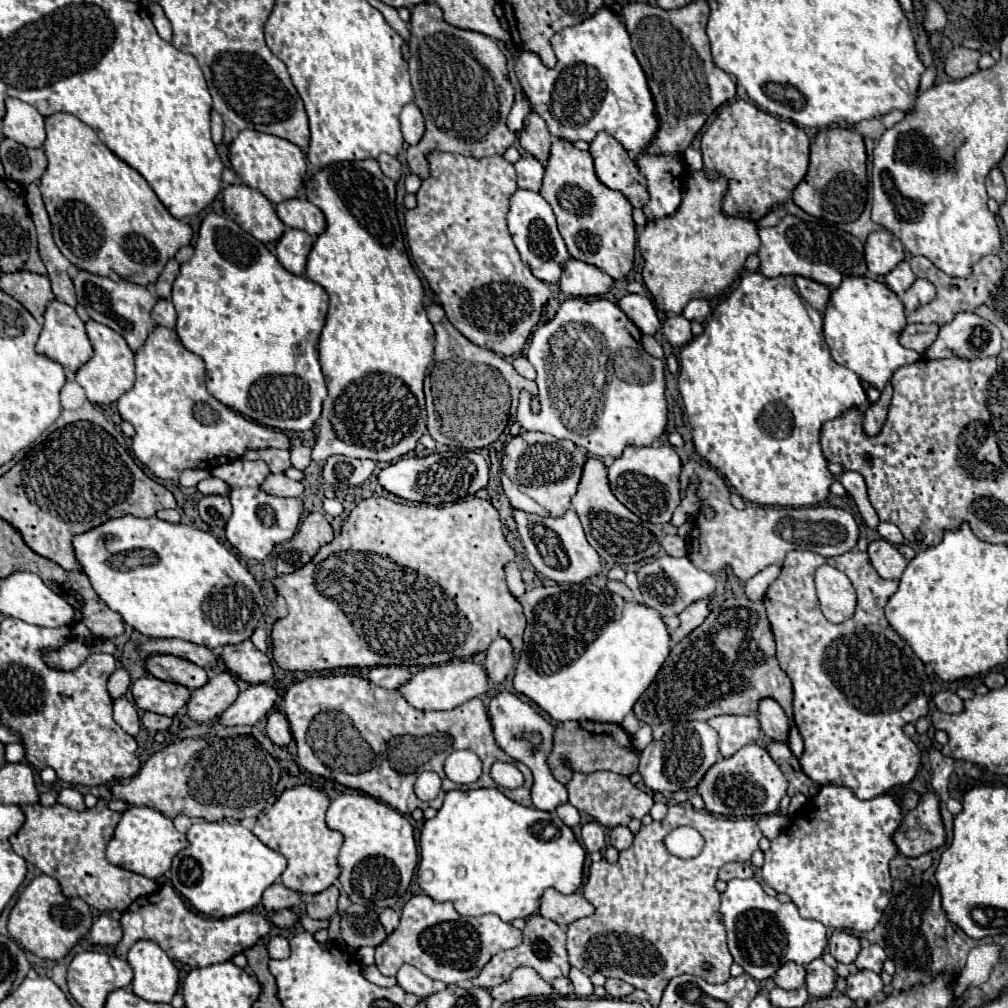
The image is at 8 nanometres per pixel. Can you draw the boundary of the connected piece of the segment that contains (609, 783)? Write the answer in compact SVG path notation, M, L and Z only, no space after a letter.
M595 771L595 773L573 773L573 779L567 783L569 803L587 815L591 815L603 827L629 825L631 819L643 819L653 807L653 797L637 789L625 775L613 771Z

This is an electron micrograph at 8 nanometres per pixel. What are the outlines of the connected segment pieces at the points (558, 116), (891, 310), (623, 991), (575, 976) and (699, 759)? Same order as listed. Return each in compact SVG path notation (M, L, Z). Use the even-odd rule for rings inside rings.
M601 7L593 17L575 27L565 27L555 33L551 45L557 55L557 65L547 69L533 51L519 51L515 61L517 79L525 95L533 101L551 135L567 141L583 139L591 143L597 133L605 131L615 137L647 179L649 203L643 207L647 221L667 217L677 211L681 203L681 189L687 179L687 165L683 153L651 155L649 145L661 121L655 113L655 101L647 85L647 75L639 65L629 33L619 15Z
M845 277L845 281L831 293L831 301L823 315L825 341L833 361L851 369L861 381L879 391L883 391L899 367L921 359L919 353L913 353L899 343L905 325L907 319L901 299L887 289L885 283L869 277Z
M607 979L605 989L607 989L607 993L609 993L611 997L617 997L617 999L627 997L627 995L631 995L631 993L633 993L633 987L631 987L629 983L621 981L621 979Z
M571 969L569 971L569 979L571 979L573 987L575 987L575 995L577 997L593 995L593 983L591 983L591 979L585 973L581 973L579 969Z
M687 721L687 723L661 723L653 729L653 741L643 749L639 773L645 785L655 793L671 795L679 789L693 791L693 787L701 781L701 777L713 767L717 761L717 731L709 727L705 721ZM673 747L681 747L673 751Z

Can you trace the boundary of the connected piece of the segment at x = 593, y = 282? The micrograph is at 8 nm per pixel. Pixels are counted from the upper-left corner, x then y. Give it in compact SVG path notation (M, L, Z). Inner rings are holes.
M571 259L561 275L561 291L573 297L599 297L613 287L613 279L595 265Z

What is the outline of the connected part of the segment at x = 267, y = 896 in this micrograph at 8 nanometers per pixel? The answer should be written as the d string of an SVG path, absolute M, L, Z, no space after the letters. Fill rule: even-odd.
M275 883L265 889L263 893L263 907L267 911L281 911L281 909L293 909L295 905L301 903L301 893L285 889L285 885Z

